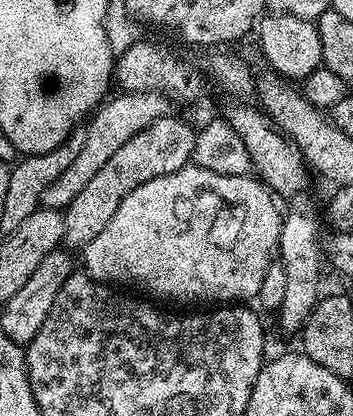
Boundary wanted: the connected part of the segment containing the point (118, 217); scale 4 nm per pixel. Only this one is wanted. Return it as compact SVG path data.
M190 162L175 170L175 174L163 174L163 178L151 178L143 186L135 186L119 202L111 222L83 250L84 271L110 286L134 284L138 293L157 302L174 300L189 304L185 306L217 306L222 302L252 301L278 251L283 212L277 209L276 202L274 193L252 175L224 176Z

